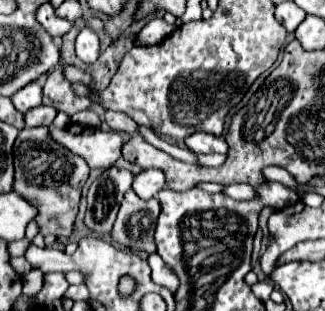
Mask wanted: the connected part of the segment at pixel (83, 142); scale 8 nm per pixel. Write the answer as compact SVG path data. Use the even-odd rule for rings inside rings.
M69 124L61 130L51 128L53 140L83 156L91 168L109 168L121 156L121 134L103 132L99 128Z

